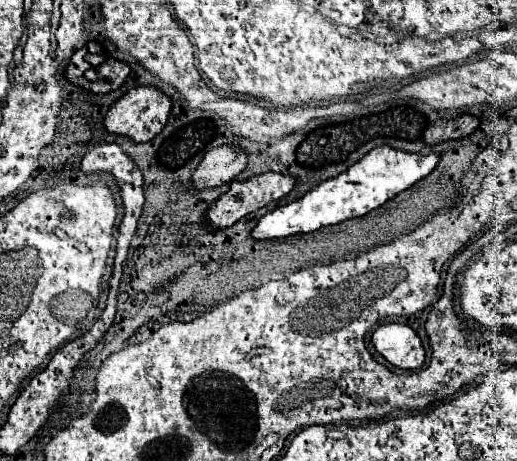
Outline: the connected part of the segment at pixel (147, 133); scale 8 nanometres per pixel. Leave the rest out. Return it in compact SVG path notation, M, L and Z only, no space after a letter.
M154 86L132 88L114 106L110 106L110 110L106 112L106 118L104 118L104 128L106 128L106 132L126 136L136 144L150 142L160 134L160 130L168 122L170 108L172 108L170 98L166 94L162 94L158 88L154 88Z

